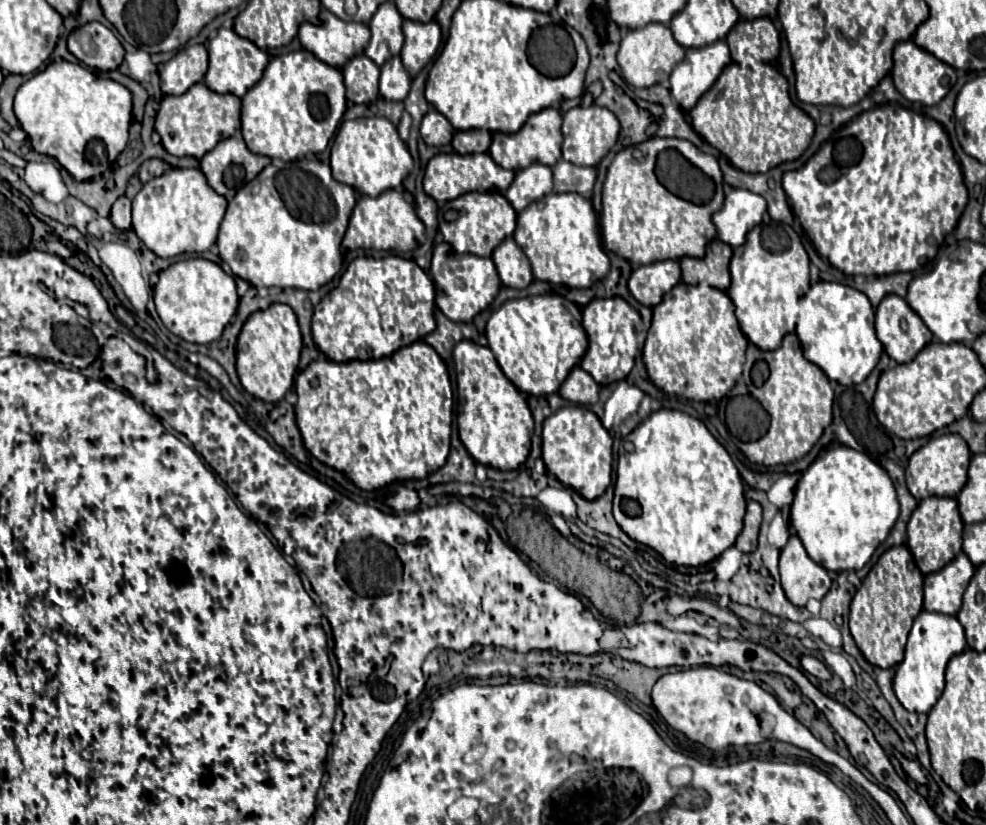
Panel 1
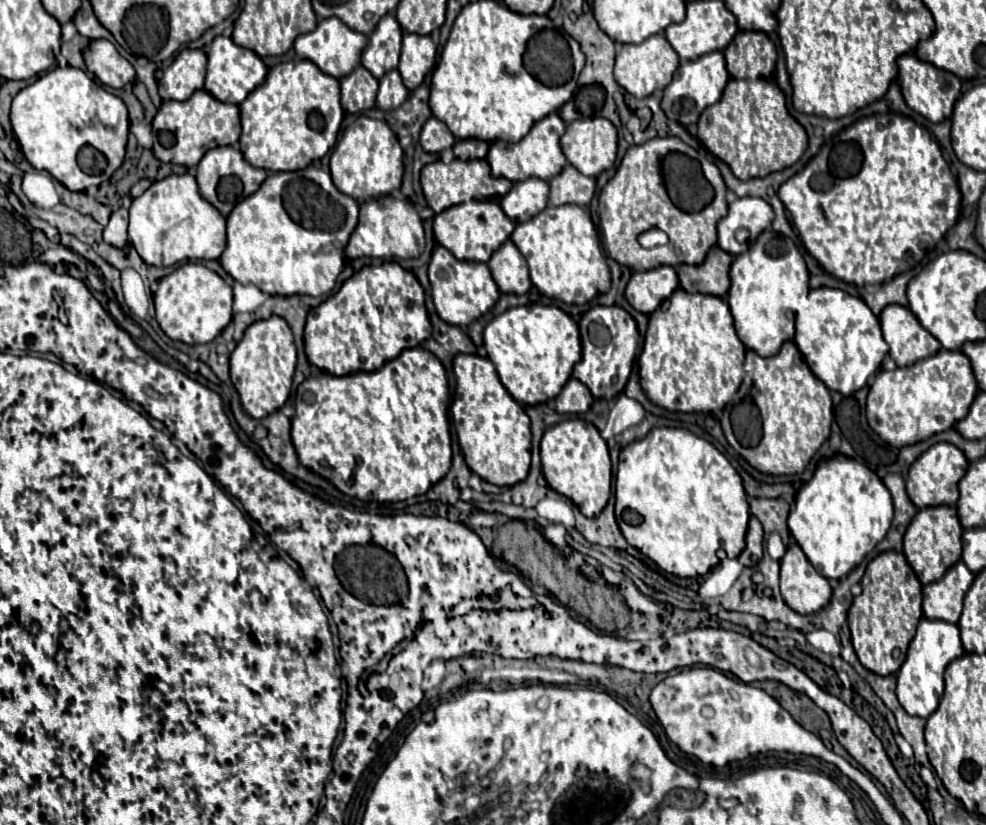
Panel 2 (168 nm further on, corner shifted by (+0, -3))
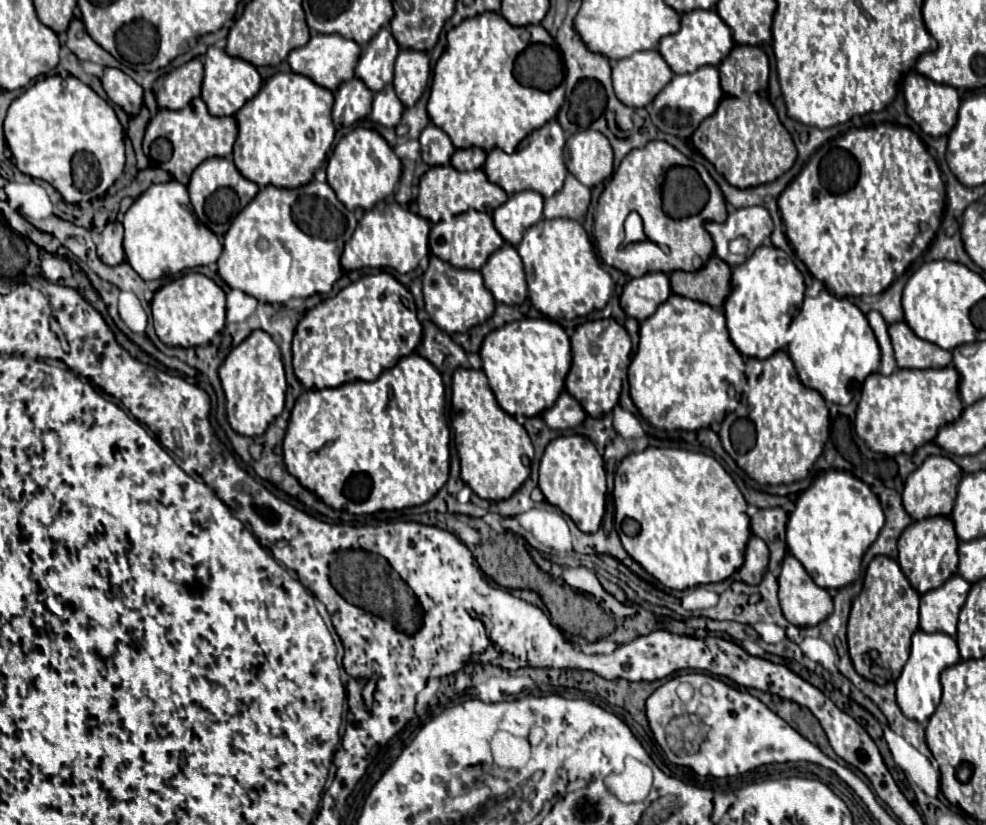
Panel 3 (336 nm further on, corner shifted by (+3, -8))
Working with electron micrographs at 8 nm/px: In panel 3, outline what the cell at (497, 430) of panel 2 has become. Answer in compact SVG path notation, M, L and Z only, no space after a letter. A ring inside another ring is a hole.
M457 370L453 374L453 436L461 458L461 480L483 500L507 500L529 476L533 444L513 416L503 412L487 384L483 370Z

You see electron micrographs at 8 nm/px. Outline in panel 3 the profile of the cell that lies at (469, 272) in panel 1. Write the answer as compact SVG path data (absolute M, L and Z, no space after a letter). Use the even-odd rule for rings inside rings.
M431 256L429 268L423 274L423 292L425 292L425 310L429 318L437 328L445 330L445 334L467 332L469 328L483 324L487 318L491 318L495 310L495 300L485 288L481 272L453 268L449 266L449 262L437 256Z

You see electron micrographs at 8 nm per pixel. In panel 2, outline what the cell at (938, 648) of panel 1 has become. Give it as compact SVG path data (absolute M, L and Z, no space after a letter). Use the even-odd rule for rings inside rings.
M926 617L920 619L918 631L910 641L910 649L904 665L898 671L898 683L896 683L898 701L908 715L930 717L936 711L938 701L944 693L946 665L960 655L964 655L964 647L960 641L958 625L948 621L938 621L938 619L926 619Z

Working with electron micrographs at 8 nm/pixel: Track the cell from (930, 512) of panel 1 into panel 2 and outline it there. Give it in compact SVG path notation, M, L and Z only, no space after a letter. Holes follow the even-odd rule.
M938 505L938 507L924 507L916 513L912 523L906 529L904 535L904 555L914 569L916 577L922 581L922 585L938 581L946 569L950 569L956 561L960 561L962 553L962 525L958 521L958 513L954 507Z

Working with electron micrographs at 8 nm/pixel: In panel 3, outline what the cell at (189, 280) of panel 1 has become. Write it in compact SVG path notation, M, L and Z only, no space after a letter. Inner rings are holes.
M189 272L155 292L151 312L155 320L155 332L165 346L201 346L225 326L225 292L207 276Z

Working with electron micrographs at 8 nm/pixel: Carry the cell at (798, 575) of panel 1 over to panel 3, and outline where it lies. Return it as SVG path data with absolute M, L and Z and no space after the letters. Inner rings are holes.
M787 554L779 574L779 602L785 618L795 626L817 626L833 612L833 600L805 572L801 562Z

